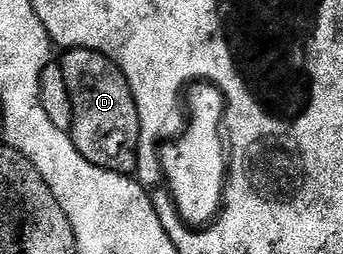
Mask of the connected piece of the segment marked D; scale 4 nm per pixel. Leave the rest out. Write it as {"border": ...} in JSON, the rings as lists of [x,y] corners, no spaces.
{"border":[[[66,49],[60,55],[63,83],[67,83],[67,95],[71,95],[73,108],[71,136],[79,155],[83,155],[87,163],[112,173],[136,174],[141,134],[139,111],[123,71],[99,51]]]}

